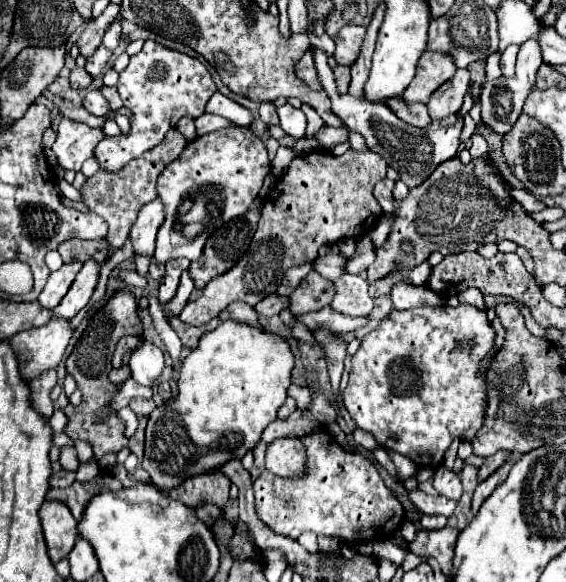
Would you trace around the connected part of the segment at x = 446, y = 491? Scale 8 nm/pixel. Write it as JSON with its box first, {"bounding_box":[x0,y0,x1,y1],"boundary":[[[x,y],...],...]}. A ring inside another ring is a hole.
{"bounding_box":[433,467,463,501],"boundary":[[[437,467],[435,469],[435,475],[433,475],[433,487],[447,499],[453,499],[453,501],[459,501],[463,489],[461,489],[461,479],[457,473],[449,471],[447,467]]]}

